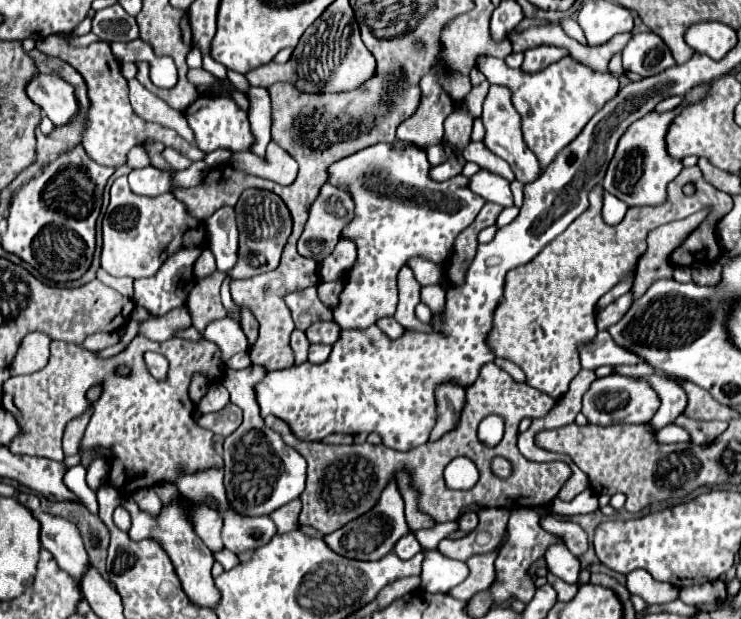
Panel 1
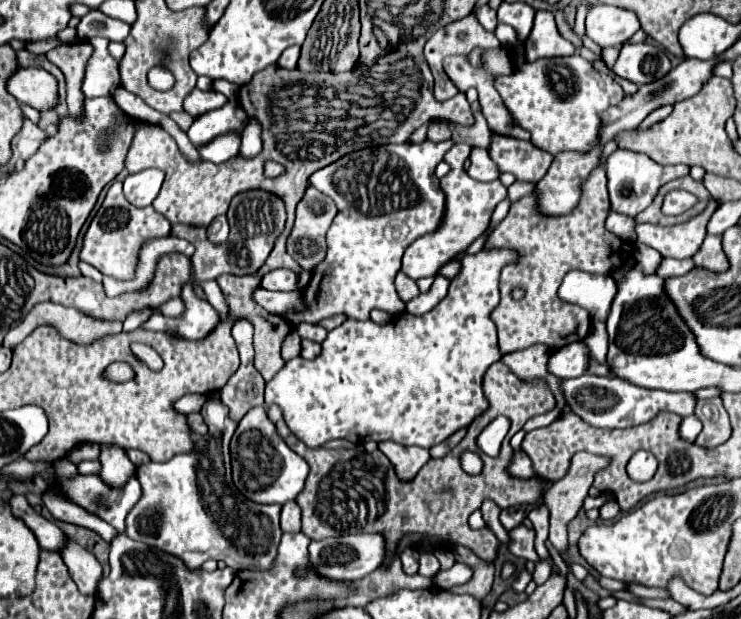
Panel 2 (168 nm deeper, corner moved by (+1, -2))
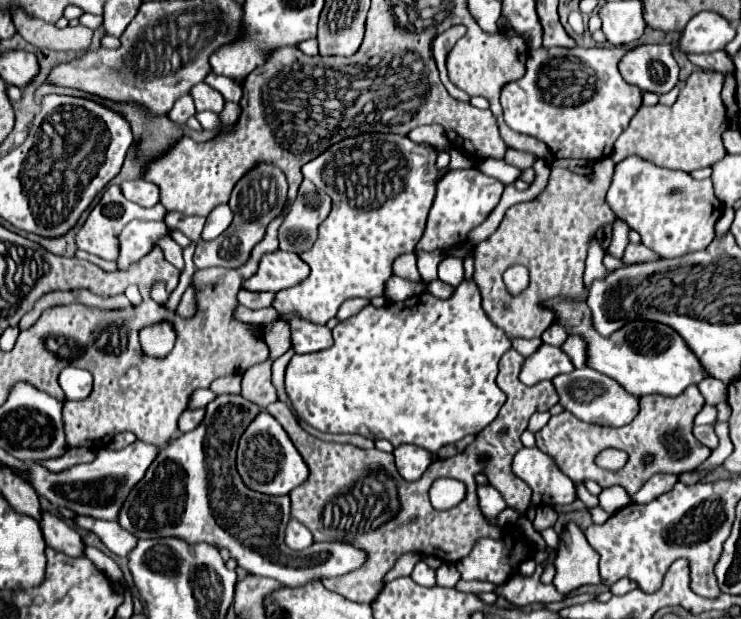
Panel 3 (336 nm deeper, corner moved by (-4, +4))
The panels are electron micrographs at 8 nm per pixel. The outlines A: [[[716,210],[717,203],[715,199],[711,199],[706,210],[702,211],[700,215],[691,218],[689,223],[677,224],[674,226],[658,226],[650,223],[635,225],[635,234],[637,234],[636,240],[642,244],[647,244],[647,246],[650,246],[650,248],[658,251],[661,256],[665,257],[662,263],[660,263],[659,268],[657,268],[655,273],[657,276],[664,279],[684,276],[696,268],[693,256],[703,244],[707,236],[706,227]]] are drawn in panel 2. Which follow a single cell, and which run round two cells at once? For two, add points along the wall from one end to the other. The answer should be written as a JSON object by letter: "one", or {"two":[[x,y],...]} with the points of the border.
{"A":{"two":[[665,257],[676,257],[679,259],[692,257]]}}

